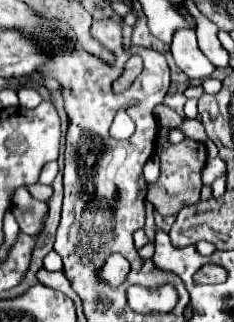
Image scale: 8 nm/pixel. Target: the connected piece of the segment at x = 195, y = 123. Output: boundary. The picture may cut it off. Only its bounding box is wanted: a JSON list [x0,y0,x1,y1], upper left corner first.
[178,119,208,143]

